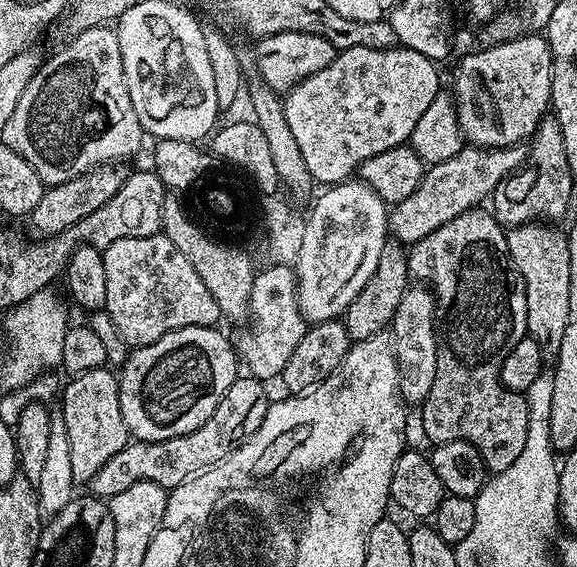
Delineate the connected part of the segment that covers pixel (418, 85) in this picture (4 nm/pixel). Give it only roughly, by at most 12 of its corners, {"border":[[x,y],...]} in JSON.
{"border":[[356,47],[295,84],[314,184],[408,144],[438,64]]}

